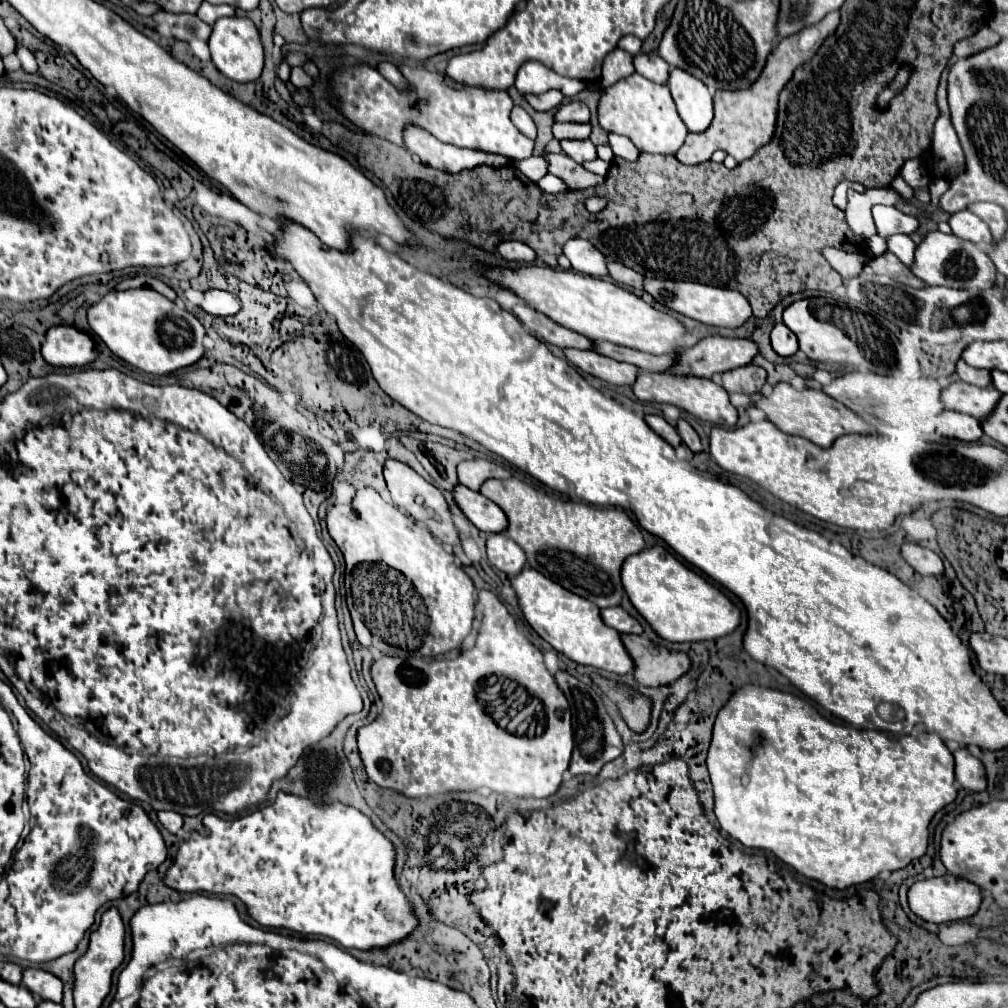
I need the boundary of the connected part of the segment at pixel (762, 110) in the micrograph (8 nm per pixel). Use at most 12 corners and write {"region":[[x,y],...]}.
{"region":[[830,12],[770,52],[748,90],[716,90],[712,124],[682,164],[738,162],[772,140],[780,92],[838,28]]}

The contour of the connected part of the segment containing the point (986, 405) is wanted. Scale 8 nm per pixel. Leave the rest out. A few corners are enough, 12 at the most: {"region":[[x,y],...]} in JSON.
{"region":[[966,382],[946,386],[944,410],[984,420],[1002,394]]}

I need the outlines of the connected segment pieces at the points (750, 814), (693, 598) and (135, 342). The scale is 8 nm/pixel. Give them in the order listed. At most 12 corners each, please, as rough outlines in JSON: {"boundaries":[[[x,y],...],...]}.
{"boundaries":[[[758,684],[720,708],[716,818],[832,888],[924,856],[928,728]],[[662,546],[622,586],[668,642],[714,640],[738,606]],[[152,288],[88,322],[116,356],[170,374],[204,356],[200,320]]]}

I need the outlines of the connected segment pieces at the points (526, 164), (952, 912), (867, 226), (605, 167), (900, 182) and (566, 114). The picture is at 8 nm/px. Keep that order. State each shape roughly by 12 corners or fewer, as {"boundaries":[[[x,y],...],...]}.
{"boundaries":[[[534,155],[516,168],[535,183],[548,173],[548,163]],[[960,876],[912,884],[910,910],[926,922],[966,920],[982,888]],[[894,190],[850,192],[848,226],[870,238],[876,234],[870,208],[903,199]],[[600,158],[583,163],[595,174],[606,176],[611,163]],[[900,174],[892,180],[894,188],[906,200],[912,200],[914,190],[906,184]],[[568,102],[555,114],[555,122],[588,122],[584,102]]]}

